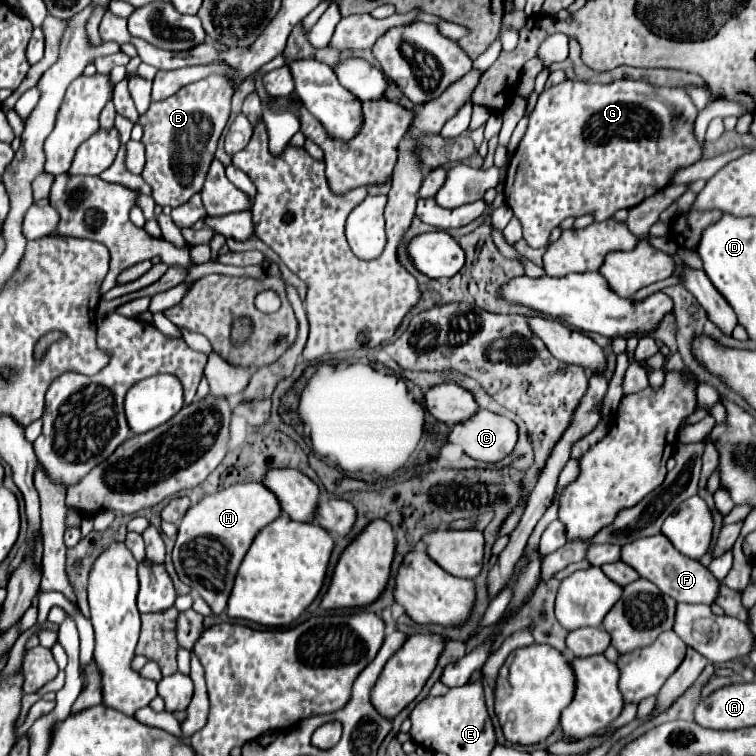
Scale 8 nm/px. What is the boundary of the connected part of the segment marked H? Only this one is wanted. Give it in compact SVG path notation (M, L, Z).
M262 482L234 484L212 496L204 496L186 512L178 528L172 560L180 580L198 590L214 614L222 614L244 554L250 550L256 534L272 524L280 514L282 506L276 494Z

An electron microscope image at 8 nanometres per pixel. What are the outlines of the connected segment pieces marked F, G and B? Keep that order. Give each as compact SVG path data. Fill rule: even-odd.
M664 534L640 538L628 546L622 546L622 560L630 564L642 578L654 582L664 594L672 596L676 602L712 604L720 596L720 580L714 578L712 572L698 560L676 552L674 544Z
M566 80L562 84L556 84L548 90L544 90L530 114L530 124L528 124L528 130L522 138L522 142L518 144L518 150L514 152L512 160L510 160L510 166L508 166L508 176L506 176L506 184L504 184L504 196L506 196L506 202L508 206L512 208L512 212L516 214L516 218L520 220L522 228L524 228L524 240L528 242L528 246L532 248L544 248L548 246L548 234L568 216L582 216L582 214L588 214L592 212L596 216L596 222L600 220L606 220L610 216L614 216L616 210L622 210L622 208L632 208L636 204L640 204L642 200L650 198L652 194L656 194L658 190L662 190L672 174L682 168L682 166L690 166L694 162L700 160L700 154L702 154L702 146L696 144L696 138L694 138L694 132L692 132L692 126L694 126L694 120L696 120L696 106L692 104L692 100L688 98L688 94L682 90L682 88L664 88L664 86L654 86L654 84L648 84L648 82L638 82L638 80L618 80L614 84L588 84L588 82L574 82L574 80ZM672 120L682 120L680 124L676 124L676 128L670 126Z
M212 74L210 78L182 86L166 100L152 102L148 112L138 118L138 124L144 128L142 142L146 146L142 176L144 182L150 184L156 204L176 208L202 190L218 138L228 122L232 90L234 84L228 78Z

